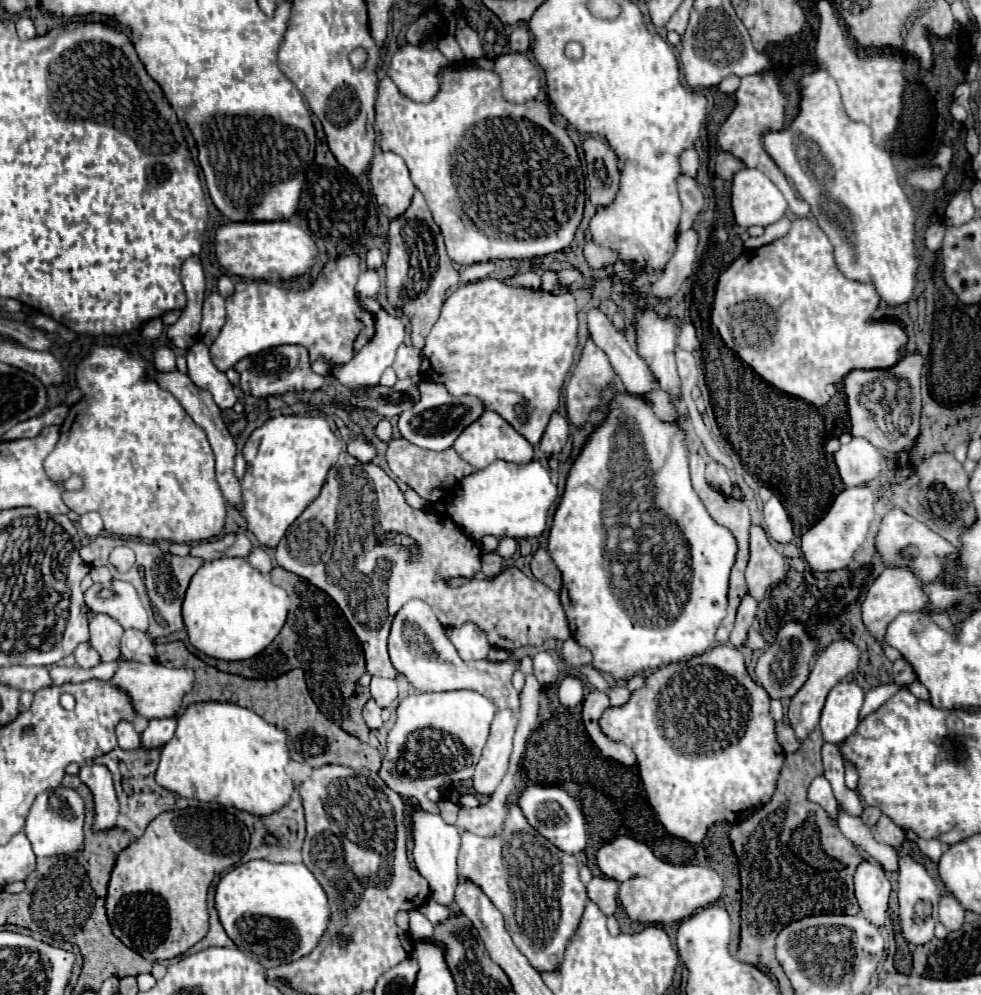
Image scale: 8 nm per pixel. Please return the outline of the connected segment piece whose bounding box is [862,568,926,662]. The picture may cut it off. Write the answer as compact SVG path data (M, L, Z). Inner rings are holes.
M886 568L876 580L874 584L868 588L868 594L862 602L862 620L864 626L868 628L868 632L882 644L884 654L888 660L896 660L900 658L898 650L894 650L892 646L888 646L888 642L884 640L886 636L886 628L888 624L902 612L920 612L926 606L926 594L922 594L922 582L918 582L918 578L914 578L912 570L902 570L902 568Z

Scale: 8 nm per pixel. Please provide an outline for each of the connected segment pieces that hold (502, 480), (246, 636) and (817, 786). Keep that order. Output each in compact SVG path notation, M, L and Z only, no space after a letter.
M494 460L490 466L474 470L458 482L454 494L446 498L444 510L472 540L480 540L488 534L496 538L510 536L516 540L534 538L544 532L548 508L556 500L556 494L558 488L552 484L548 470L540 462L514 464Z
M222 558L204 562L194 574L182 616L190 644L218 660L246 660L262 652L282 630L290 608L288 594L248 564L246 558Z
M818 776L818 778L812 782L808 794L810 794L810 800L812 800L812 802L820 804L820 806L828 812L828 816L830 816L832 822L838 820L838 812L840 812L840 810L838 810L838 802L836 802L836 798L834 798L834 794L832 794L830 782L828 782L824 776Z

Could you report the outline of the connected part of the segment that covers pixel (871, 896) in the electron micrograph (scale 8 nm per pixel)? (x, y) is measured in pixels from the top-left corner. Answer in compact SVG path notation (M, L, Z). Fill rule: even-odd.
M876 860L860 862L854 874L854 890L862 914L874 924L884 926L888 918L888 898L890 898L890 880L886 878L882 866Z

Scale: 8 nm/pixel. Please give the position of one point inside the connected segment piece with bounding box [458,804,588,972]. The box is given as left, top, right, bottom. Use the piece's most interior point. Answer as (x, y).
(536, 886)

